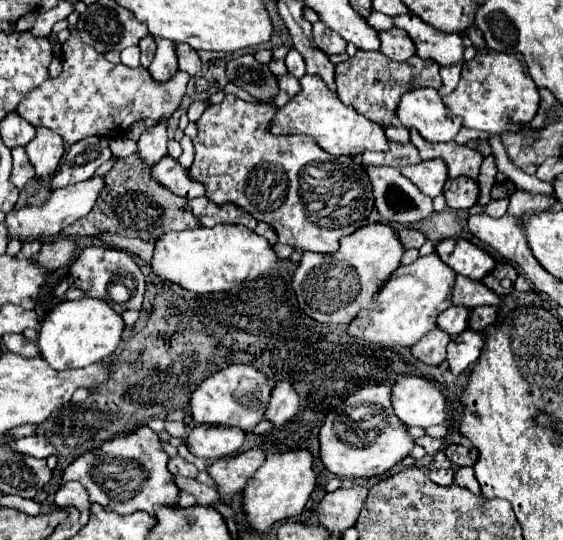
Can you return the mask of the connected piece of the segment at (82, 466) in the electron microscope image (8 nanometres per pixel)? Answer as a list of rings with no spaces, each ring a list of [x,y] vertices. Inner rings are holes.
[[[148,425],[138,431],[106,441],[96,451],[80,455],[74,463],[64,469],[64,481],[80,481],[90,493],[90,501],[100,503],[104,509],[116,511],[118,515],[148,511],[154,513],[156,507],[178,507],[180,489],[176,487],[174,475],[168,471],[170,455],[164,451],[162,441],[156,431]]]

